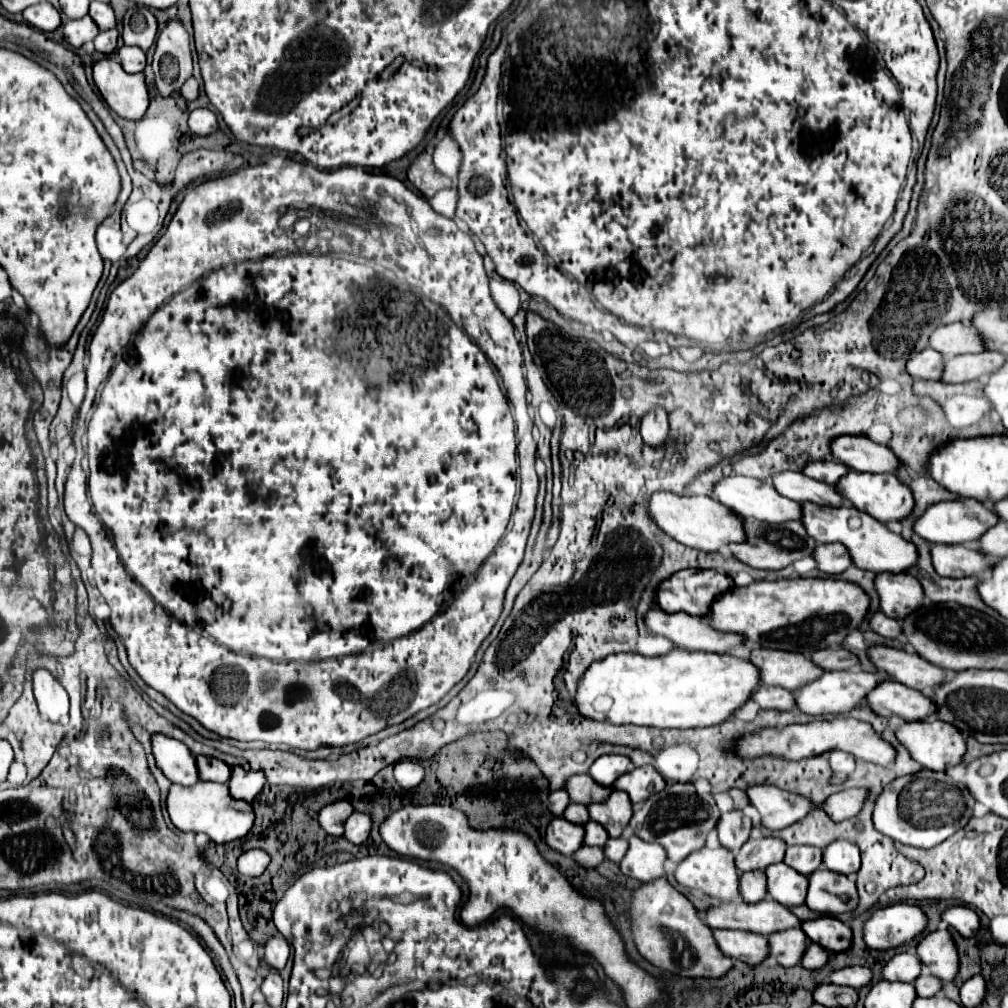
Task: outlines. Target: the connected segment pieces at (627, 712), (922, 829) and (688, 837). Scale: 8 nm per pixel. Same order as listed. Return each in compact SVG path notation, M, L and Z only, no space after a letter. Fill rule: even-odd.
M672 649L660 657L614 653L594 661L578 681L574 705L584 719L658 729L710 727L726 721L760 683L750 661L730 655Z
M924 769L920 773L902 775L896 777L890 785L886 785L882 793L876 797L872 823L882 835L898 843L930 849L968 823L970 813L966 811L968 805L966 795L968 795L968 803L974 803L968 789L964 789L960 781L950 779L942 771L938 773L938 771Z
M674 783L660 793L654 793L642 805L636 807L630 819L630 829L642 841L662 845L666 849L668 859L680 863L690 853L704 847L706 835L716 827L716 821L718 821L718 807L710 793L698 795L692 783Z

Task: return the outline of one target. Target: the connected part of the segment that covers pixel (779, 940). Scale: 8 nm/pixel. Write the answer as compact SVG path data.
M800 927L794 929L786 929L786 931L778 931L768 935L768 957L776 959L778 965L782 967L792 967L800 963L800 953L804 953L804 945L806 945L806 937L804 931Z

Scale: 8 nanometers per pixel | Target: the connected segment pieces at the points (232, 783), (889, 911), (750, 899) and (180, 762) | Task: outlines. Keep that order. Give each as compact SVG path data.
M234 767L232 777L228 781L230 795L234 799L242 799L248 803L252 803L256 795L262 793L264 785L266 785L266 775L262 771L252 771L244 767Z
M888 905L864 923L864 943L870 949L894 949L908 943L926 927L926 915L914 905Z
M748 871L740 877L740 891L746 903L756 903L762 901L766 895L766 885L764 885L764 871Z
M156 735L152 737L152 753L156 757L158 767L162 773L178 785L194 785L198 781L198 769L194 755L188 751L188 747L172 737Z

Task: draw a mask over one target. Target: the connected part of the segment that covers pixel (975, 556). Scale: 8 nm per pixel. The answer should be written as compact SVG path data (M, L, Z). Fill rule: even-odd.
M930 545L930 557L940 577L968 577L982 575L990 563L968 545Z

